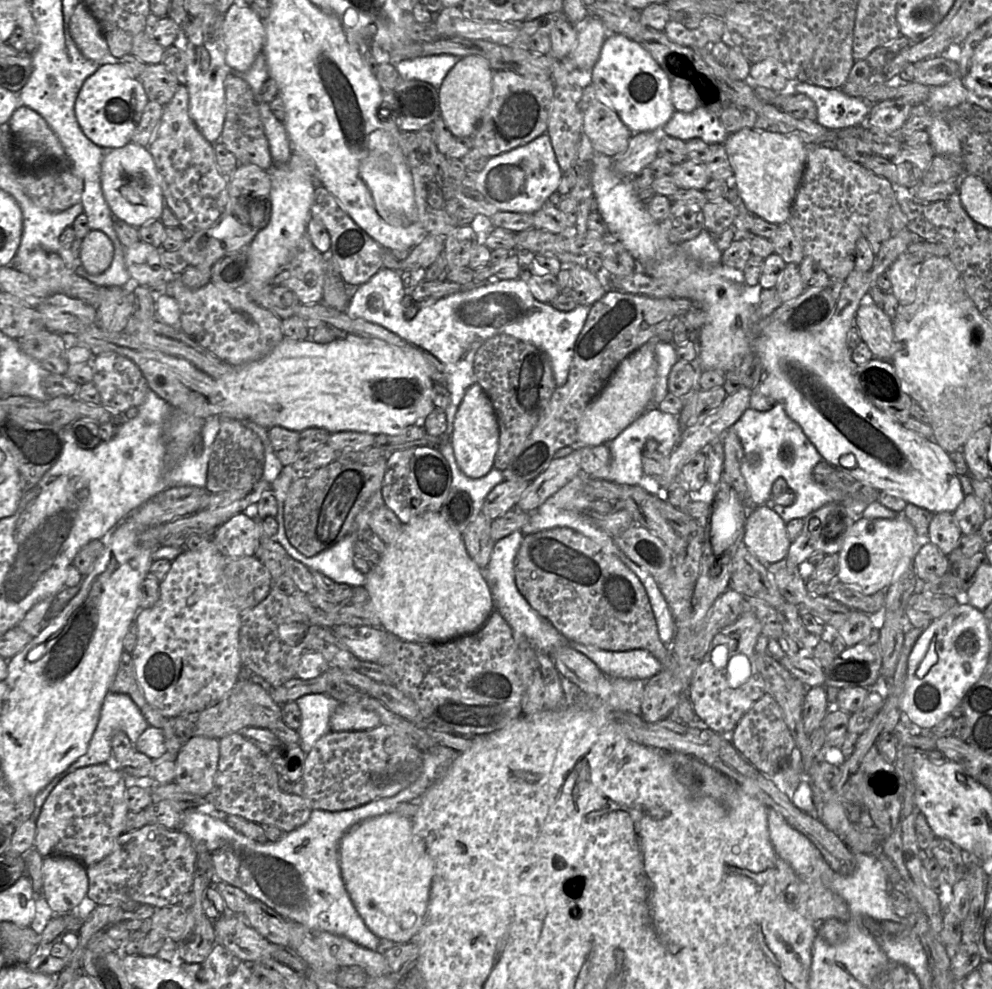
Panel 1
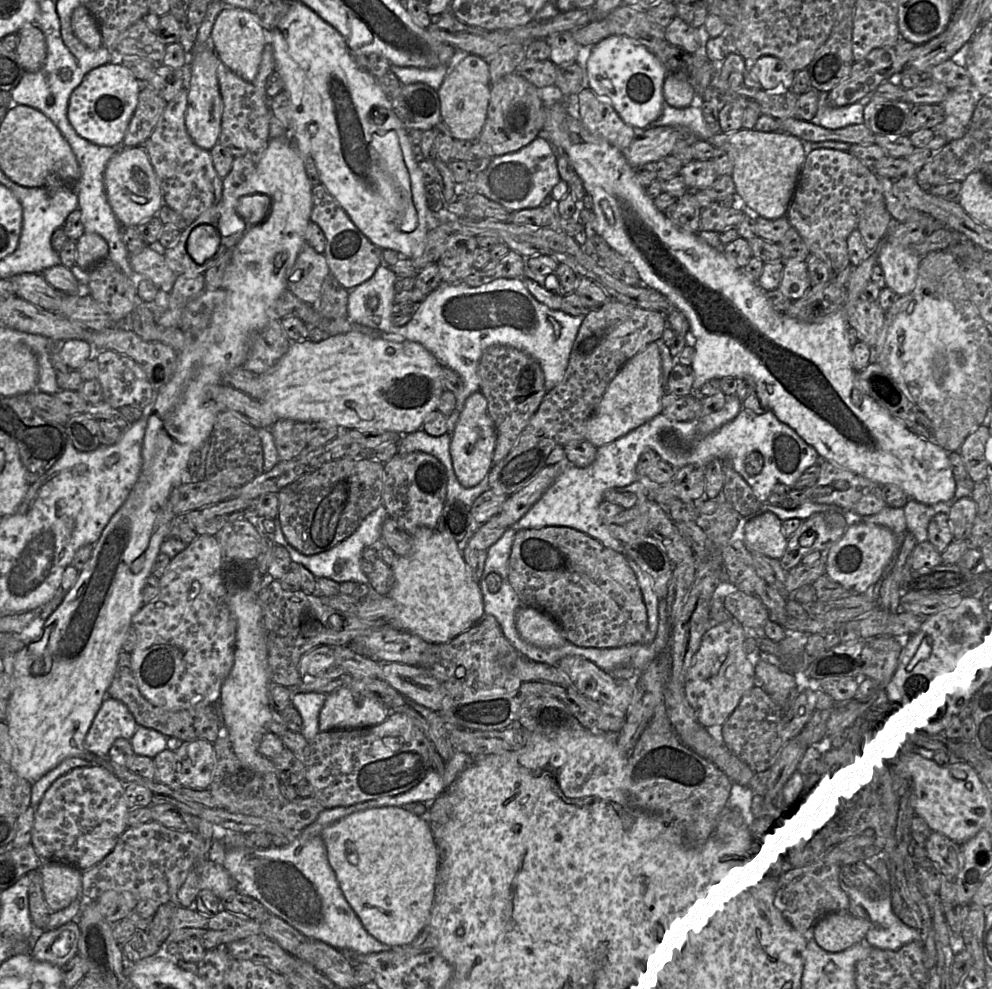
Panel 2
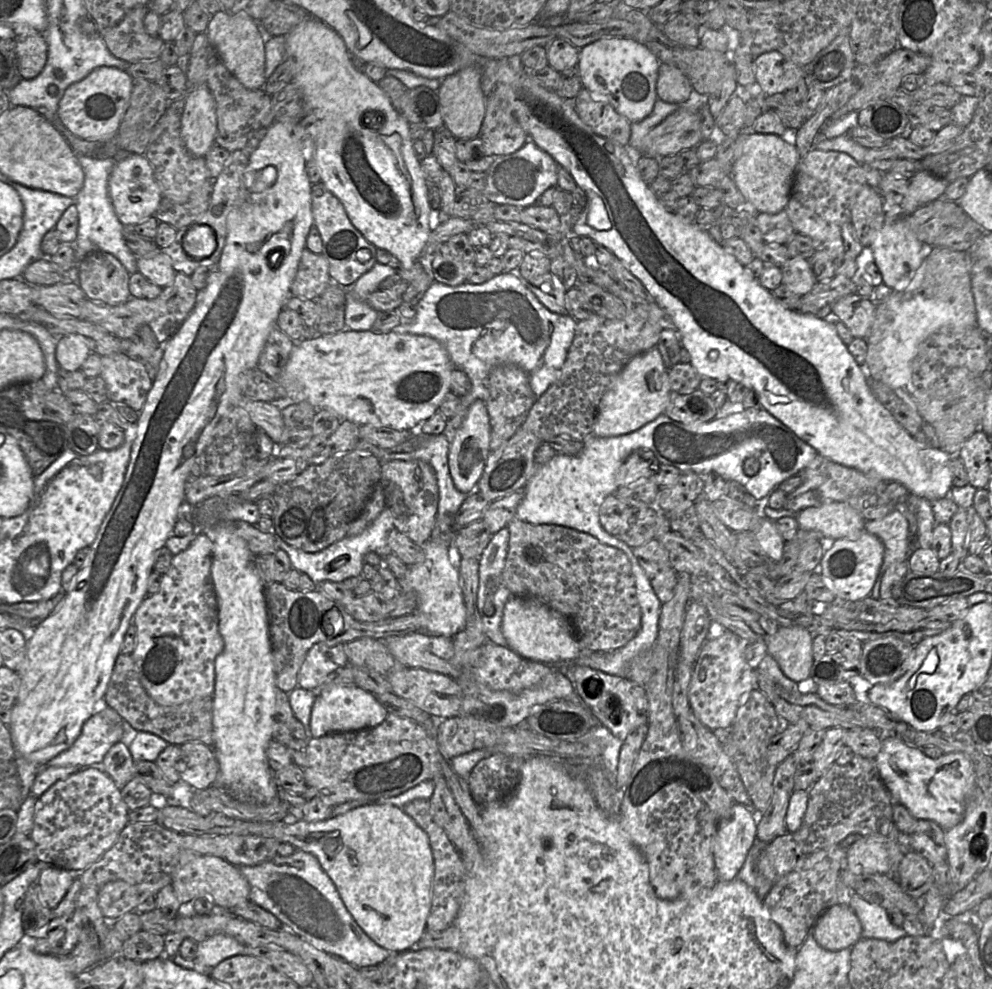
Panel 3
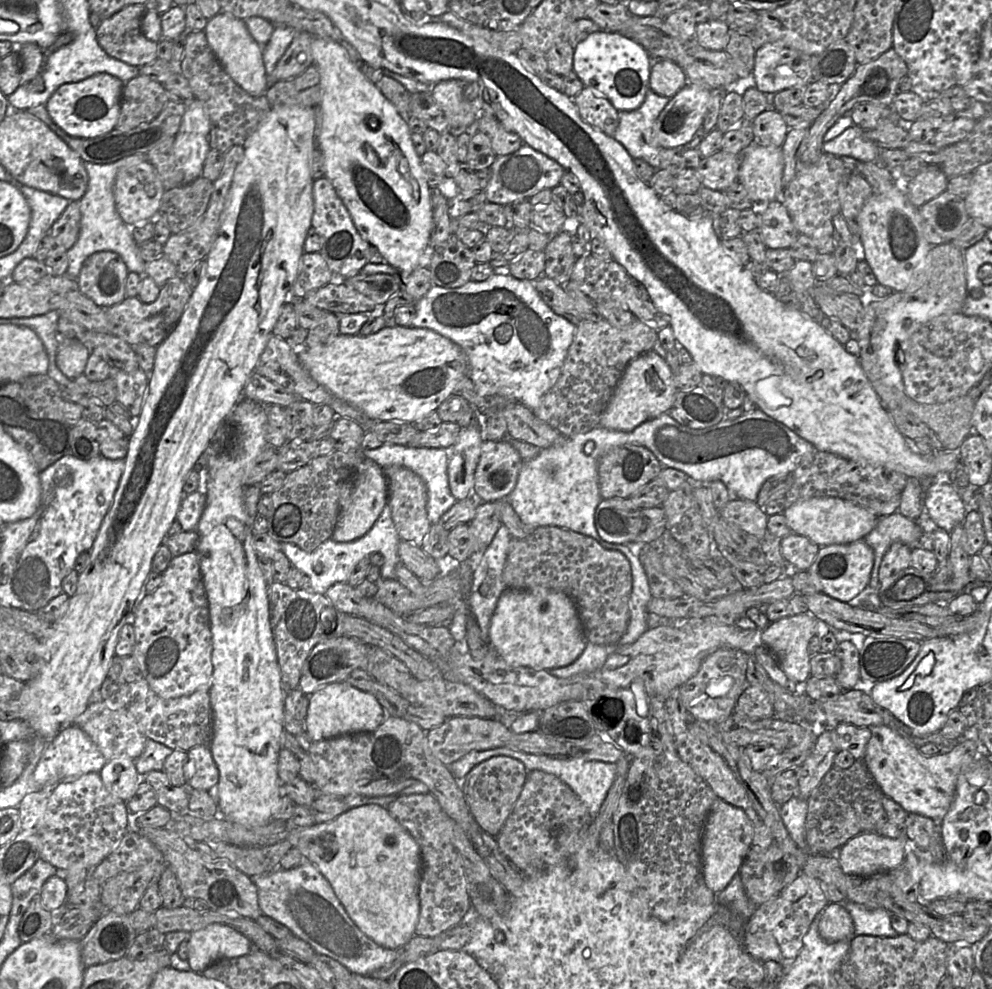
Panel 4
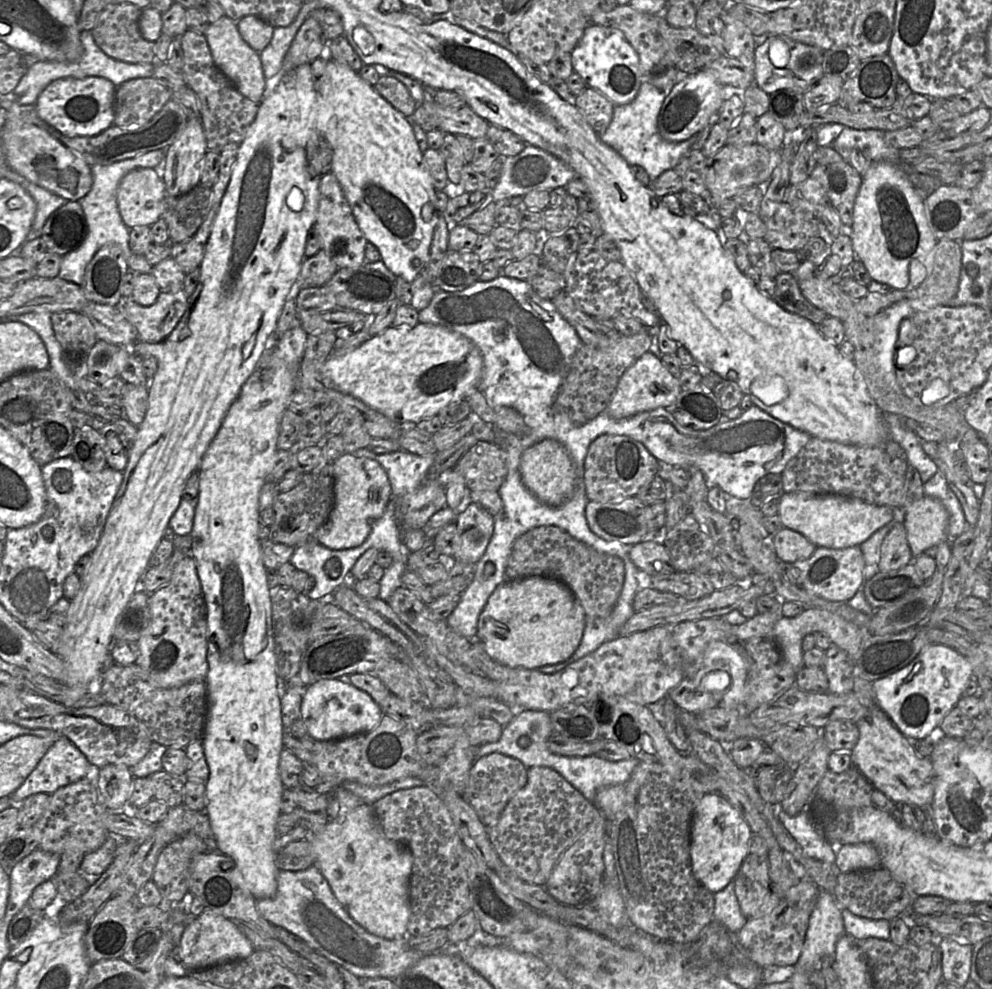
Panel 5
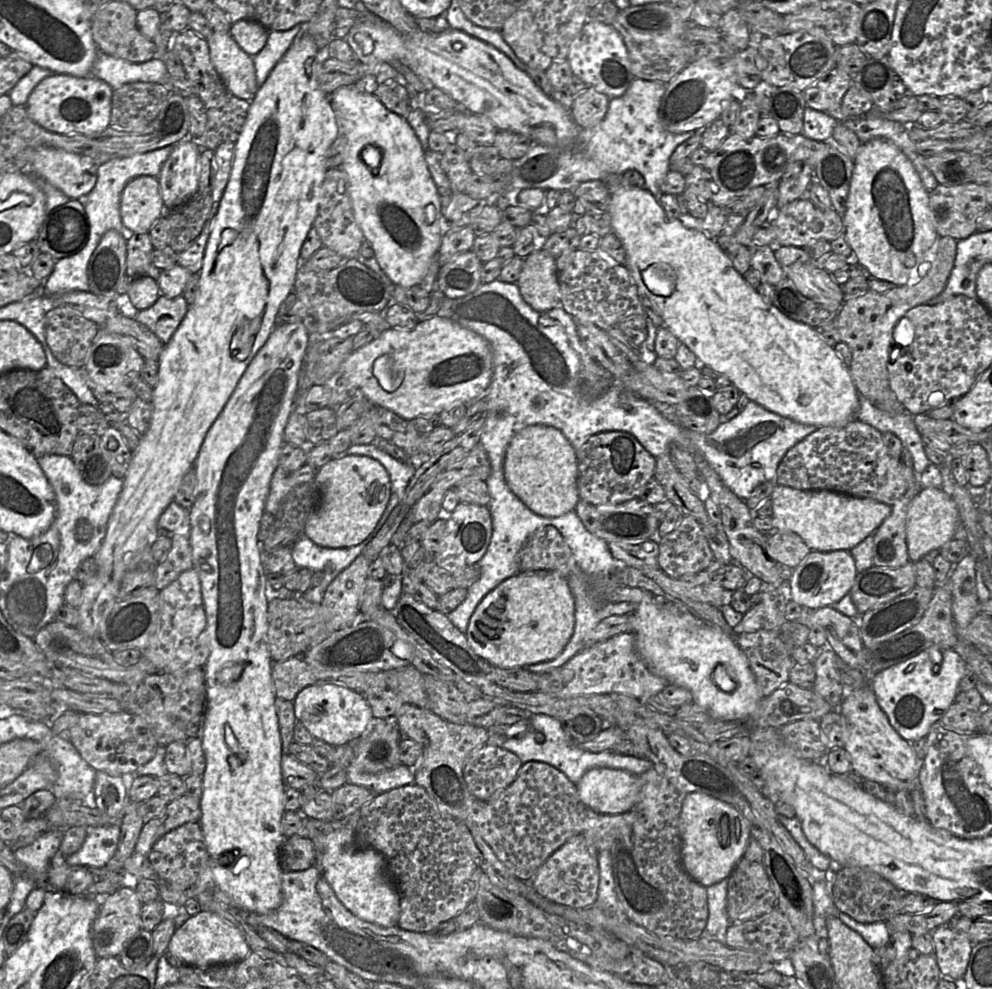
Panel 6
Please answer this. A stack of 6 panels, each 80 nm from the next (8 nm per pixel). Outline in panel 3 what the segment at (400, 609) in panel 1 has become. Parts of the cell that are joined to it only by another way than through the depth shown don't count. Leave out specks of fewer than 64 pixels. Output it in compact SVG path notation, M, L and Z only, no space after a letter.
M428 540L424 545L424 561L407 567L402 579L398 579L403 591L413 591L418 596L417 612L421 616L422 631L431 635L440 635L453 638L464 629L467 620L467 611L464 604L463 593L459 582L457 558L453 548Z

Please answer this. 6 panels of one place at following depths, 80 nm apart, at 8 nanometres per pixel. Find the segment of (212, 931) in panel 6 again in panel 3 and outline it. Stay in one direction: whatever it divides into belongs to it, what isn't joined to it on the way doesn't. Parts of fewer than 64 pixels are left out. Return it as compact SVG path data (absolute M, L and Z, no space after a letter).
M215 934L198 943L197 956L193 960L200 973L214 968L221 961L242 954L245 945L225 934Z

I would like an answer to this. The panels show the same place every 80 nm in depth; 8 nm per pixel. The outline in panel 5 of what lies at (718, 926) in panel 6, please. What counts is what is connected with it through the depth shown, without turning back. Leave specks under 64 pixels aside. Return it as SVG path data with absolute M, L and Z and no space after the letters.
M731 881L725 888L713 894L714 910L712 919L727 930L737 933L746 923L735 895L734 883Z

